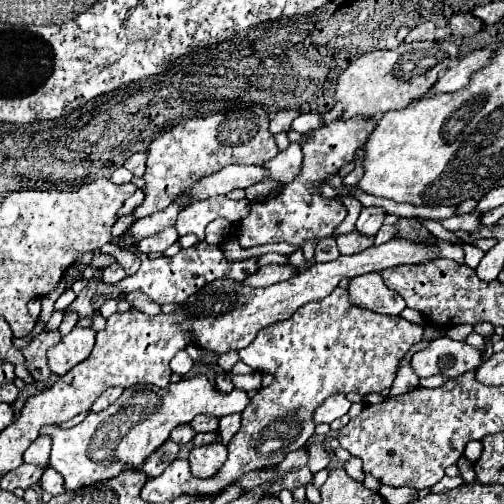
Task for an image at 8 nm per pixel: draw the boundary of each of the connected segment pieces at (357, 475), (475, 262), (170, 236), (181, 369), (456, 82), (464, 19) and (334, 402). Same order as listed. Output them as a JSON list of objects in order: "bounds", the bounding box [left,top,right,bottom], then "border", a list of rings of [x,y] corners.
[{"bounds":[344,457,364,481],"border":[[[352,457],[348,462],[345,463],[344,469],[347,474],[355,480],[364,481],[363,464],[360,458]]]},{"bounds":[462,244,486,269],"border":[[[464,244],[462,245],[462,248],[465,251],[465,264],[472,269],[476,269],[486,252],[471,244]]]},{"bounds":[136,226,178,252],"border":[[[174,226],[164,228],[162,232],[156,232],[154,236],[146,236],[136,242],[136,248],[140,252],[164,252],[168,246],[172,246],[178,240],[178,232]]]},{"bounds":[170,352,192,374],"border":[[[178,352],[174,358],[172,358],[172,362],[170,362],[170,368],[172,368],[172,372],[176,372],[176,374],[188,374],[190,372],[190,368],[192,368],[192,358],[188,356],[188,352]]]},{"bounds":[430,50,494,92],"border":[[[474,50],[468,56],[460,58],[456,64],[452,64],[442,78],[438,78],[438,82],[430,88],[430,92],[456,92],[460,88],[464,88],[470,80],[470,74],[480,70],[482,66],[486,66],[490,62],[490,58],[494,56],[492,50]]]},{"bounds":[448,12,482,36],"border":[[[460,12],[460,14],[454,14],[450,20],[448,20],[448,26],[450,26],[450,32],[452,36],[472,36],[472,34],[478,34],[482,30],[482,20],[474,18],[470,12]]]},{"bounds":[314,394,350,424],"border":[[[338,394],[338,396],[330,396],[316,412],[314,412],[314,422],[316,424],[330,424],[334,422],[336,418],[344,416],[350,408],[350,400],[346,400],[344,394]]]}]

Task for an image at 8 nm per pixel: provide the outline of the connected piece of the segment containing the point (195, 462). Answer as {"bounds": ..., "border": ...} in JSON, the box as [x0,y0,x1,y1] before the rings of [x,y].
{"bounds":[188,442,228,478],"border":[[[220,442],[192,448],[192,452],[188,456],[192,476],[196,476],[196,478],[214,476],[214,472],[218,472],[222,468],[222,464],[226,462],[226,456],[228,456],[228,448]]]}

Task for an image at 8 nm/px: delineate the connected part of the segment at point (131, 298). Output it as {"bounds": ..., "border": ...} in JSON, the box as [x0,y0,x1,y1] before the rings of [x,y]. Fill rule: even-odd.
{"bounds":[126,292,160,314],"border":[[[130,292],[130,294],[126,294],[126,300],[134,306],[134,308],[138,308],[138,310],[142,310],[144,314],[160,314],[160,306],[158,304],[154,304],[144,292]]]}

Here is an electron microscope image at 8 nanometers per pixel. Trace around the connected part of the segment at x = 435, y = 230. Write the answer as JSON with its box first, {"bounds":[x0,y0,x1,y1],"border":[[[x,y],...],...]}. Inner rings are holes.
{"bounds":[418,218,457,241],"border":[[[418,218],[418,220],[420,220],[420,223],[424,225],[432,233],[432,235],[436,236],[437,238],[451,241],[455,241],[457,239],[454,233],[446,230],[438,221],[420,218]]]}

